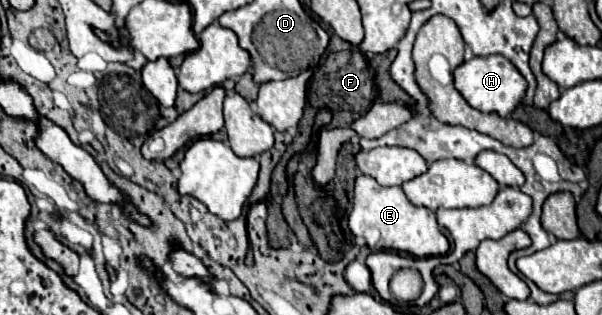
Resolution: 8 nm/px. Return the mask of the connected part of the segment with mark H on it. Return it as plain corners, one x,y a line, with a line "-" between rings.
494,54
494,56
484,56
484,58
474,56
472,60
464,60
454,70
454,86
472,108
486,112
486,114
494,112
498,116
510,116
510,112
522,100
528,84
510,60
506,60
500,54

